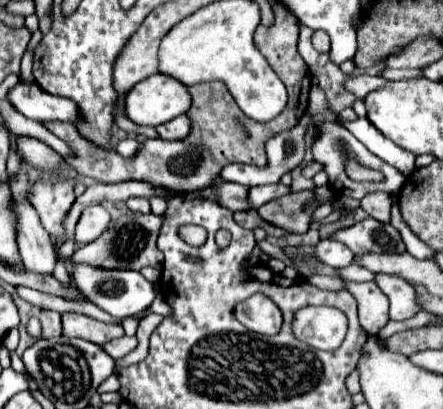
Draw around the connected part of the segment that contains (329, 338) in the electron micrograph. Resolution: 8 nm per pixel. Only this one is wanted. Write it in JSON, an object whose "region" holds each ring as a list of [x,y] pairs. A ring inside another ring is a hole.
{"region":[[[304,307],[294,317],[294,335],[314,349],[332,351],[346,335],[346,317],[332,307]]]}

